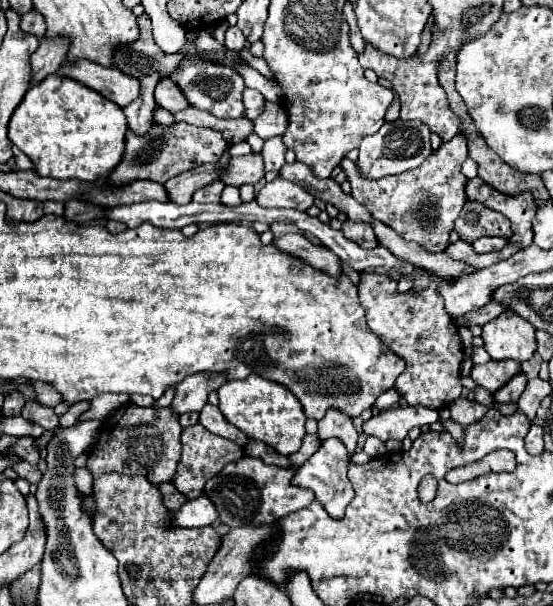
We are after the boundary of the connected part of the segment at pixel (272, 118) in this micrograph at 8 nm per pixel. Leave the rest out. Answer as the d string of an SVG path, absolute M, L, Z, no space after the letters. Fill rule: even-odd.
M267 103L265 111L253 121L253 125L255 125L255 133L261 139L283 135L285 127L287 127L287 113L285 113L283 105Z

